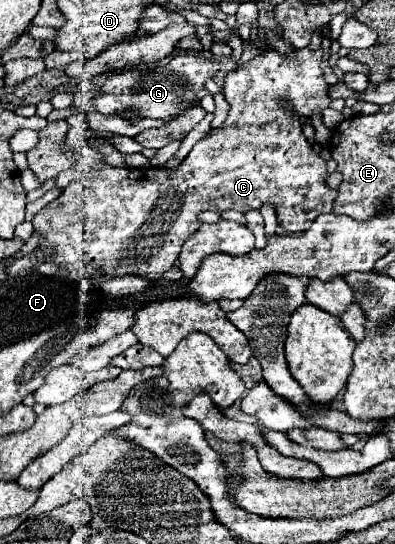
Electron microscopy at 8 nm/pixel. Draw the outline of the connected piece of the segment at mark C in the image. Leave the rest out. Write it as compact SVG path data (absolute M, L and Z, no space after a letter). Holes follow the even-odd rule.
M314 36L314 40L306 48L296 50L294 60L286 60L278 52L268 50L266 54L258 54L256 58L240 64L236 72L226 74L224 98L230 104L226 126L212 130L208 138L200 140L178 168L114 168L106 164L88 178L72 182L60 198L44 206L34 216L34 228L42 236L40 244L34 250L34 256L38 260L62 266L64 272L60 274L60 278L78 282L112 280L128 274L156 282L174 266L182 248L180 242L186 242L186 238L190 238L190 234L194 234L198 226L202 226L198 212L248 212L260 210L264 204L272 204L276 208L278 224L288 234L306 232L316 216L332 212L334 198L338 196L338 190L326 184L330 174L326 160L322 160L318 152L312 150L306 136L302 134L302 122L294 118L296 114L310 116L312 112L322 112L330 106L330 98L326 94L328 84L320 70L320 42L322 38ZM282 98L288 98L290 106L286 106ZM42 248L50 250L48 258L40 254Z

